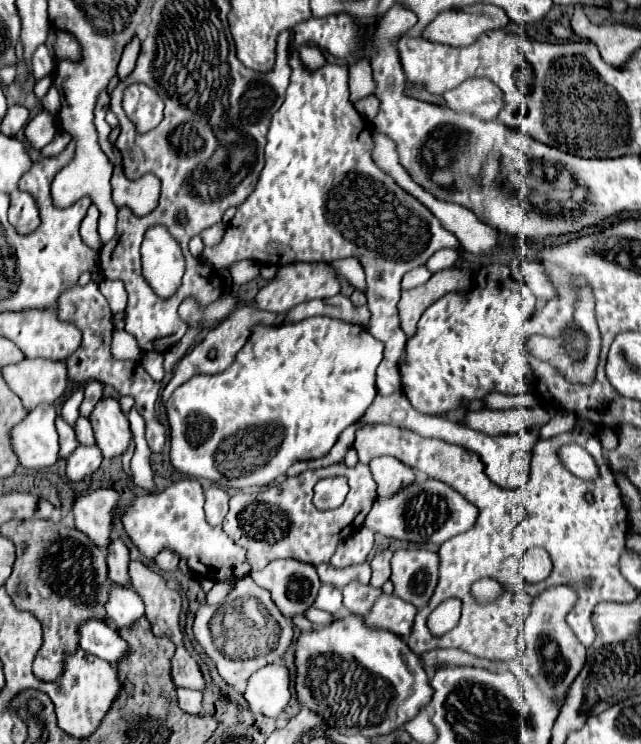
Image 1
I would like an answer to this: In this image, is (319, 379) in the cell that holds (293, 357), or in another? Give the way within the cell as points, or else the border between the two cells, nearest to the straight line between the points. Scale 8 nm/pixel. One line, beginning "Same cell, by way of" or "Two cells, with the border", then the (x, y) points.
Same cell, by way of (304, 358)

